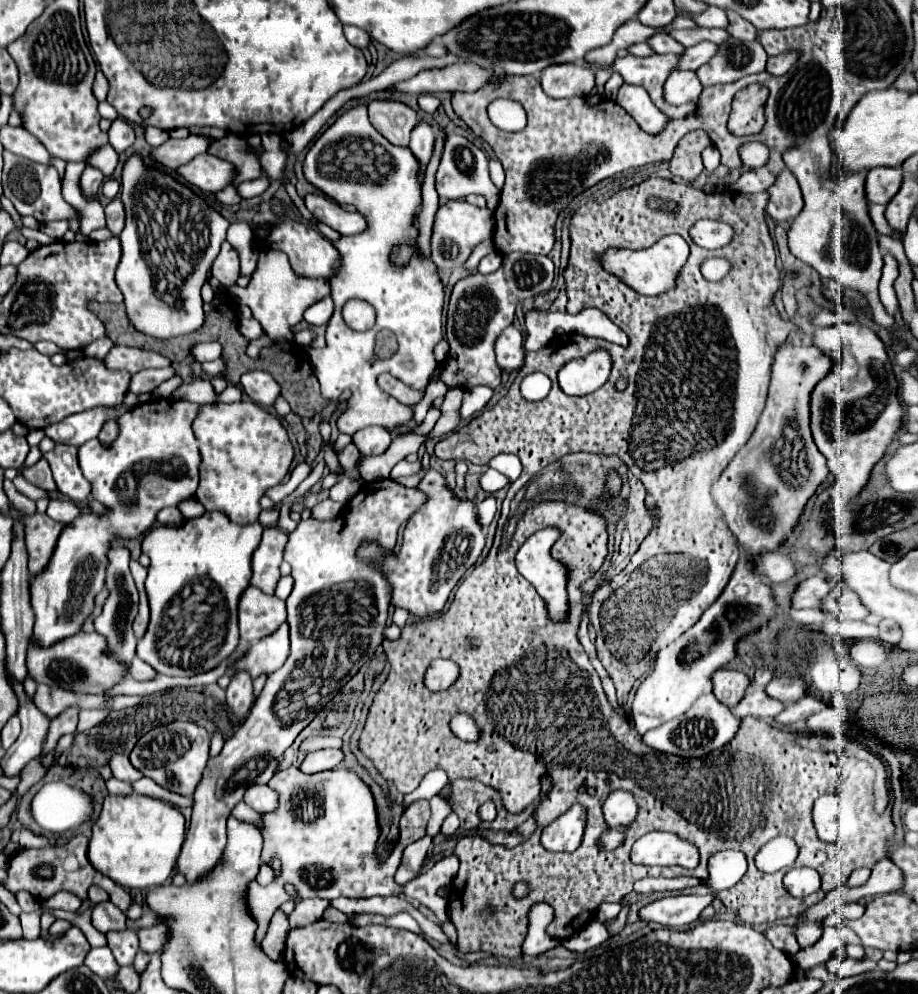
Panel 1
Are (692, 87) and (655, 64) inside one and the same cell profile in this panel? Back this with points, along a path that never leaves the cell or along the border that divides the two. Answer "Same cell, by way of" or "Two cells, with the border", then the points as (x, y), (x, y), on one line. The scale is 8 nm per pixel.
Two cells, with the border (677, 70), (675, 70), (675, 72), (673, 72), (668, 77), (668, 80), (664, 83), (664, 99), (673, 106), (680, 106), (688, 103), (697, 104)

